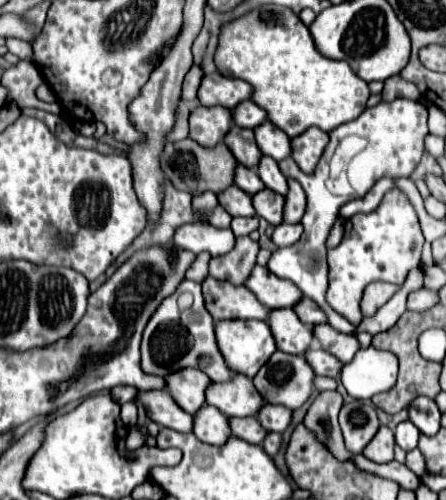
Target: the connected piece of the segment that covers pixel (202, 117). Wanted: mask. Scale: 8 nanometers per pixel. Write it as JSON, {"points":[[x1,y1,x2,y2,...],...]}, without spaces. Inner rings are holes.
{"points":[[193,107,189,115,189,137,203,147,215,147,231,127,231,111,227,107]]}

